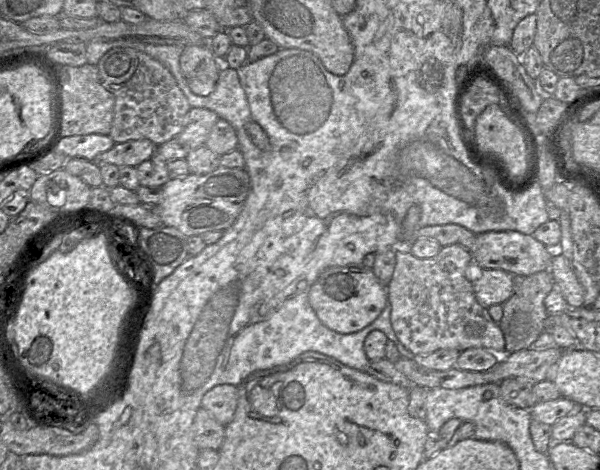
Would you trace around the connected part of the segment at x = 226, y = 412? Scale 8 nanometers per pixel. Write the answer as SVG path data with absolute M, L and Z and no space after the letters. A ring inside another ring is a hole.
M230 384L217 385L202 398L201 407L223 426L228 425L238 405L238 387Z

